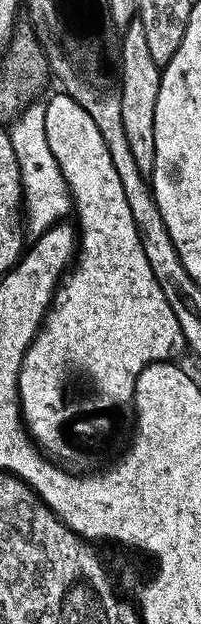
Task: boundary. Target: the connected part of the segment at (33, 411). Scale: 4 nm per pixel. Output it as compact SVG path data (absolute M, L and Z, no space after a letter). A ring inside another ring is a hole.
M59 91L51 102L46 102L43 114L45 115L45 135L49 139L49 151L53 151L53 159L57 159L57 167L61 167L61 175L65 179L67 189L71 192L71 200L73 202L74 216L79 216L77 220L77 256L74 258L73 264L70 266L69 272L62 278L61 284L56 288L54 298L51 302L50 309L47 310L47 316L43 319L43 324L39 327L39 332L36 333L35 338L31 341L30 347L26 353L23 354L23 361L19 364L19 407L23 410L23 424L27 426L27 432L31 434L36 445L44 454L50 455L52 458L61 459L66 456L64 448L61 447L61 443L58 441L60 436L60 428L64 425L65 419L69 419L73 412L73 406L67 402L67 384L70 381L80 381L81 384L87 388L88 398L91 401L96 401L102 406L116 405L119 401L132 400L135 396L135 384L137 379L141 375L141 371L152 361L171 361L174 358L174 353L184 352L185 342L183 340L183 332L181 331L181 323L177 323L177 315L173 315L173 310L169 307L169 302L165 299L165 291L161 291L161 286L158 285L157 279L153 279L153 271L149 267L149 259L145 259L145 250L141 247L141 239L137 235L137 227L133 223L133 214L129 212L129 199L125 199L125 191L121 188L121 175L117 175L117 167L113 167L113 159L109 155L109 147L105 147L105 139L101 139L101 131L97 131L97 126L93 124L93 118L85 112L85 107L81 107L81 103L77 103L67 93Z

